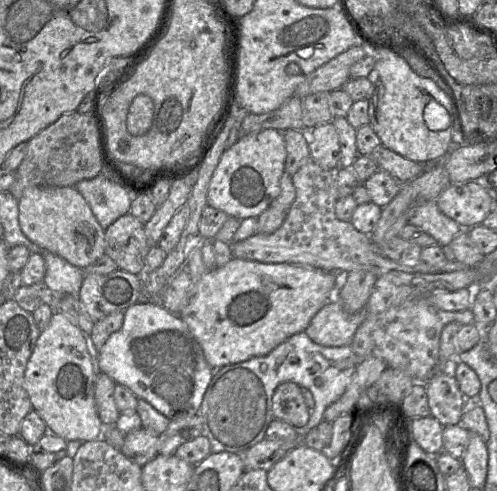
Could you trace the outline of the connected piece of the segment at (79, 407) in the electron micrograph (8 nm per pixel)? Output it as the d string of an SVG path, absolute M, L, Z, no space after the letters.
M54 311L48 326L40 332L24 372L24 388L33 410L43 419L50 433L66 441L86 442L102 437L105 426L98 416L94 398L97 373L100 371L88 352L85 334L65 314Z

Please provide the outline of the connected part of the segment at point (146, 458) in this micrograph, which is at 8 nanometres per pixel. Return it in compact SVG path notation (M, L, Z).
M142 427L124 436L120 451L128 459L143 467L158 455L158 436Z

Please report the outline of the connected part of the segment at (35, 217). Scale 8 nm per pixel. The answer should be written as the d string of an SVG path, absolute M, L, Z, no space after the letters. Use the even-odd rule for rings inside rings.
M75 186L27 188L19 201L19 225L33 243L85 269L105 254L105 230Z

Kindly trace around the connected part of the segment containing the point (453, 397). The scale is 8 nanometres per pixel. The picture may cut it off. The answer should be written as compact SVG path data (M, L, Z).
M435 372L425 383L431 416L443 426L461 424L461 418L468 406L468 400L460 391L459 385L452 372Z

